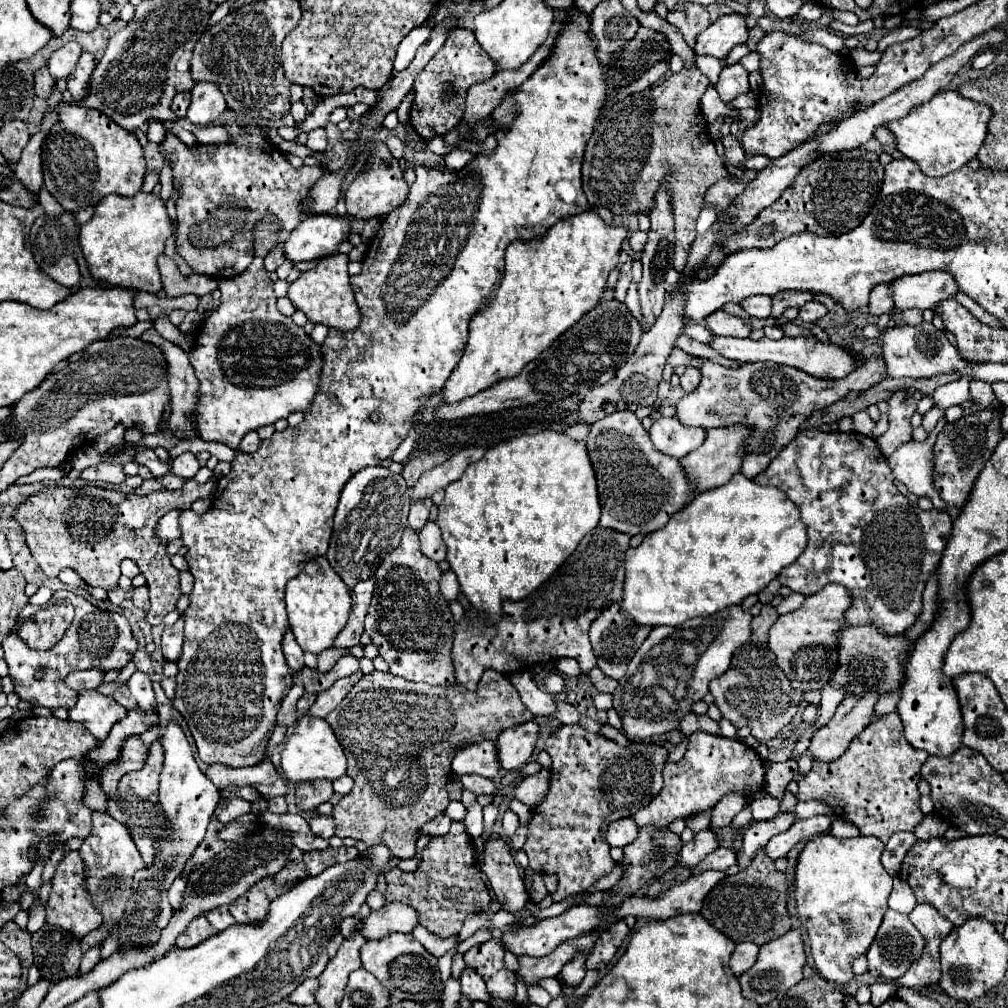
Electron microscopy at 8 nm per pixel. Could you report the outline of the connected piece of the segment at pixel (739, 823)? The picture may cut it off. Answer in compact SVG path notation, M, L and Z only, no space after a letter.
M749 802L745 804L745 808L733 818L733 822L731 822L731 826L735 828L735 830L743 830L745 826L749 826L751 824L751 820L753 820L753 814L751 814L751 810L749 810Z

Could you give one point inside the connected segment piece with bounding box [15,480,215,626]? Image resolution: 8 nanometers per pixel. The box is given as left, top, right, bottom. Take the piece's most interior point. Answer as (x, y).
(90, 530)

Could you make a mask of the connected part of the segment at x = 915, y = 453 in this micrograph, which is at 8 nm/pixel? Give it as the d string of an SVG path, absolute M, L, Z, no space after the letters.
M943 417L937 423L934 430L930 433L925 442L907 442L901 444L889 458L889 466L895 474L897 480L901 480L907 490L915 496L927 496L933 500L933 506L937 509L945 509L947 504L939 498L939 492L935 488L933 479L933 446L937 435L946 424Z

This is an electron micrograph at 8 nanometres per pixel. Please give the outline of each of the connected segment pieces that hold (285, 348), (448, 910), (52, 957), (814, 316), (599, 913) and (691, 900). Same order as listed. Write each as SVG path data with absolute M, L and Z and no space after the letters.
M269 214L263 222L259 222L259 226L255 228L255 258L253 258L251 266L249 266L243 274L237 274L235 278L227 278L227 280L221 280L221 282L219 282L221 304L201 322L199 334L197 334L195 344L193 344L191 352L189 352L191 366L195 368L195 376L197 376L197 380L199 380L199 396L197 396L197 404L195 404L195 414L191 414L191 418L193 418L193 422L195 422L195 432L197 432L199 438L205 440L205 442L221 442L221 444L227 444L227 446L233 448L233 450L239 448L239 442L241 442L241 438L243 438L247 432L257 430L257 428L267 426L267 424L275 424L279 418L287 418L287 416L289 416L291 412L295 412L295 410L307 410L307 408L311 406L315 394L317 394L317 382L319 382L317 372L321 370L321 346L315 344L315 342L303 332L303 328L295 326L291 318L283 316L283 314L277 310L277 306L275 306L275 304L277 304L277 296L275 296L275 292L273 292L273 282L271 282L271 278L269 278L269 272L267 272L265 266L263 266L263 258L265 258L265 254L273 248L275 240L277 240L277 232L279 232L279 222L277 222L275 216Z
M453 822L449 834L431 838L429 846L423 850L423 860L419 868L411 874L393 868L387 872L387 902L399 900L407 902L419 912L419 922L429 932L449 938L459 934L463 920L469 914L479 914L489 908L489 890L481 880L479 864L475 862L473 838L467 834L463 822Z
M49 924L33 934L33 954L43 980L53 984L61 978L75 976L83 958L81 942L69 932Z
M811 300L811 302L807 302L807 304L799 310L799 320L801 320L801 322L817 322L817 320L823 318L825 314L827 314L827 308L825 308L821 302Z
M573 906L567 912L555 916L555 918L547 918L541 920L529 928L521 928L521 930L505 930L501 934L501 942L505 944L505 948L509 948L509 952L513 952L515 956L547 956L551 954L551 950L555 950L561 942L569 940L569 938L577 938L583 934L589 934L591 930L603 926L605 922L611 922L611 914L607 914L607 910L601 910L599 906Z
M703 872L691 876L687 882L673 886L663 896L651 898L627 898L619 908L611 910L615 918L635 916L635 918L671 918L677 914L699 912L703 906L703 898L711 892L711 888L725 878L725 872Z

